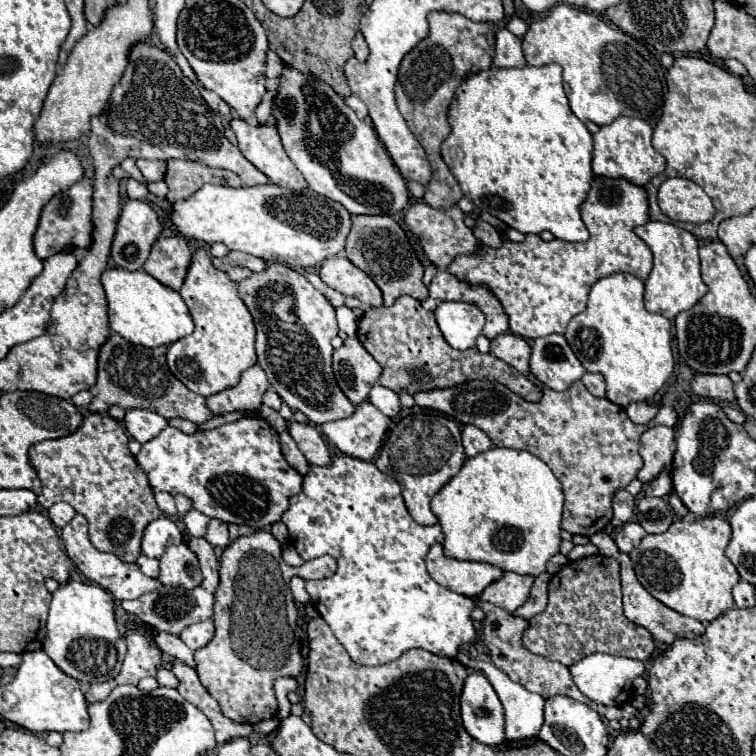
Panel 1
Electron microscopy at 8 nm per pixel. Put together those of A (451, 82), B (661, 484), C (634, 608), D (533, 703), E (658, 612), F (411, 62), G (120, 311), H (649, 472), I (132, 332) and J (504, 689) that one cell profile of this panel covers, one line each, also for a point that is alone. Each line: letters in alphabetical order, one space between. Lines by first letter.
A F
B
C E
D J
G I
H

